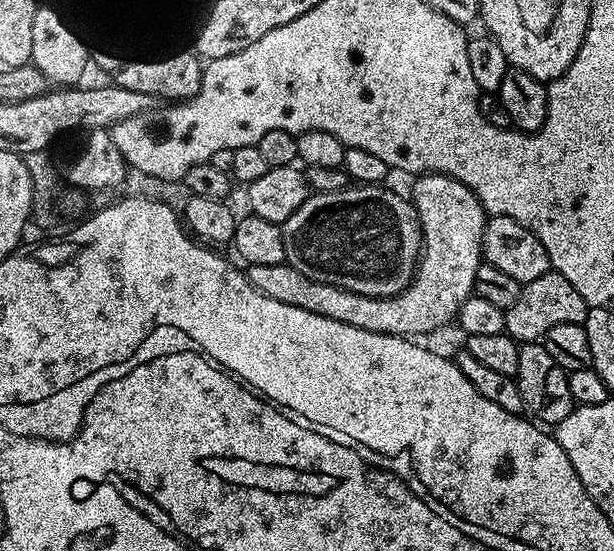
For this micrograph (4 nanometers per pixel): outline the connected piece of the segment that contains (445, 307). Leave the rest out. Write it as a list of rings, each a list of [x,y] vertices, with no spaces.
[[[422,173],[411,192],[413,208],[421,224],[421,256],[409,286],[393,297],[368,297],[329,283],[307,279],[303,271],[290,265],[270,263],[248,266],[247,276],[255,291],[263,291],[267,299],[287,303],[287,307],[303,307],[315,315],[359,327],[363,331],[392,333],[394,337],[420,338],[420,333],[433,333],[456,318],[459,307],[474,296],[475,275],[483,263],[481,240],[487,220],[485,208],[463,183],[442,173]]]

